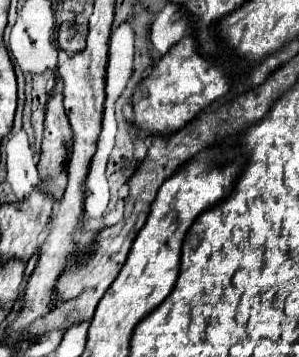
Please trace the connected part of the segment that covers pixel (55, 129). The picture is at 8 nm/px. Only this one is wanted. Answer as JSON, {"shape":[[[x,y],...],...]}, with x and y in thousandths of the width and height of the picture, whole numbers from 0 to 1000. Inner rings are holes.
{"shape":[[[187,216],[181,249],[154,289],[147,389],[127,479],[140,501],[174,501],[161,541],[194,563],[221,529],[221,451],[234,440],[234,350],[214,311],[207,216]]]}

